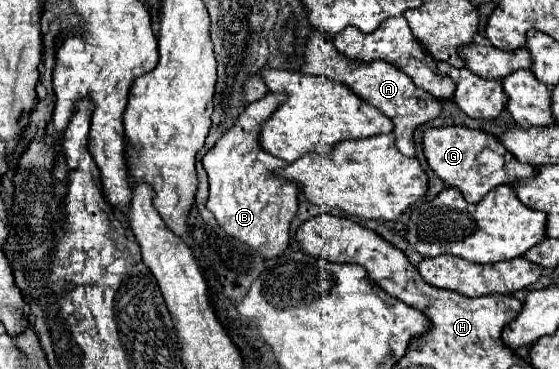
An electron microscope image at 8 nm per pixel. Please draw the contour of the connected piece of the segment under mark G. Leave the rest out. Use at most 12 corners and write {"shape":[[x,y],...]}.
{"shape":[[425,128],[429,168],[479,202],[535,174],[495,136]]}

